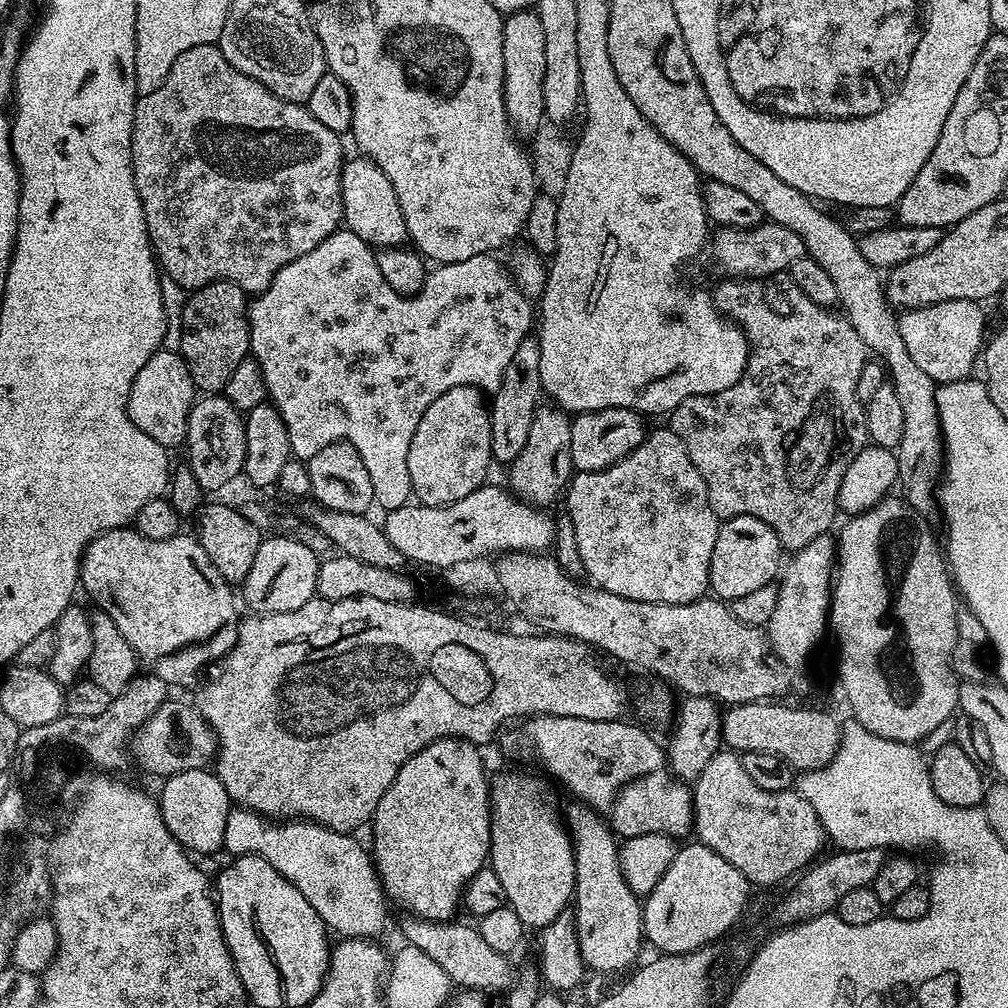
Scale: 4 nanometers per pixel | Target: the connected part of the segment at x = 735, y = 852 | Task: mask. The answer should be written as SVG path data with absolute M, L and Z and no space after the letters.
M731 750L717 752L714 758L710 758L710 762L706 762L706 770L702 770L691 789L695 839L701 844L707 844L710 850L722 854L722 858L726 858L734 870L748 879L749 885L776 884L787 876L795 877L821 855L820 847L826 844L826 837L822 822L818 822L818 814L814 814L814 806L810 806L810 802L806 802L806 798L802 798L795 790L775 792L754 786L750 774L742 770L737 753Z

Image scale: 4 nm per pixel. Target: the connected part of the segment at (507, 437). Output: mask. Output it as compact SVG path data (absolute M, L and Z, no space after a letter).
M529 338L518 346L514 358L510 358L510 366L506 366L502 373L502 386L498 386L498 390L490 396L490 446L492 459L497 465L511 465L518 454L522 454L522 446L526 446L526 437L530 435L530 422L541 400L540 341Z

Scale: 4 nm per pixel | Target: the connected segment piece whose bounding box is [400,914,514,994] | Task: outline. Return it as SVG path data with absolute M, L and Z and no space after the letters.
M405 915L405 920L400 924L400 932L405 936L411 947L422 950L429 958L434 958L442 970L451 978L453 985L464 990L473 990L485 994L491 992L507 993L514 979L514 967L508 956L498 954L483 940L479 927L468 924L441 926L435 920L423 920L417 916Z

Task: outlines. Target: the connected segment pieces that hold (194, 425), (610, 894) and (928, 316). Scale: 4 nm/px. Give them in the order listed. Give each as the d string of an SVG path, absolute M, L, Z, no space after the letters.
M204 394L193 404L188 415L187 467L205 490L224 488L244 470L246 438L244 416L222 394Z
M572 802L569 806L568 816L566 812L566 827L571 835L576 854L574 915L578 946L582 950L584 967L591 971L593 968L604 976L612 976L615 972L627 973L637 963L636 955L640 952L640 944L642 945L642 904L632 893L630 886L626 886L626 878L622 878L618 837L599 812L579 802Z
M947 300L931 304L925 308L910 308L898 316L902 342L910 350L910 358L937 385L952 384L956 380L966 380L973 375L972 367L977 367L986 343L984 332L984 312L975 300Z

